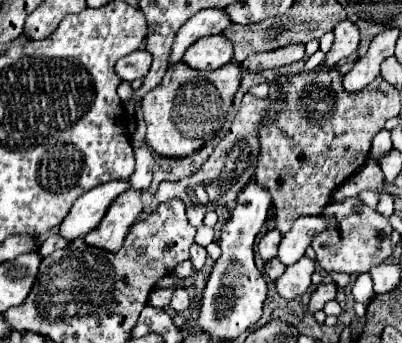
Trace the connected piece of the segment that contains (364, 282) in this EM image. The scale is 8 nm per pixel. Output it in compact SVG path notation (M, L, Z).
M360 274L352 286L352 294L358 302L368 304L374 298L374 290L372 290L372 278L370 274Z

